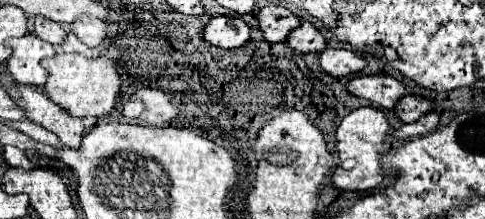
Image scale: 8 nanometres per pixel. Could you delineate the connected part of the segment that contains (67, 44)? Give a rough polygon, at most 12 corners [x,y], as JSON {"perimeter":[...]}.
{"perimeter":[[72,31],[62,41],[60,49],[66,53],[92,55]]}

